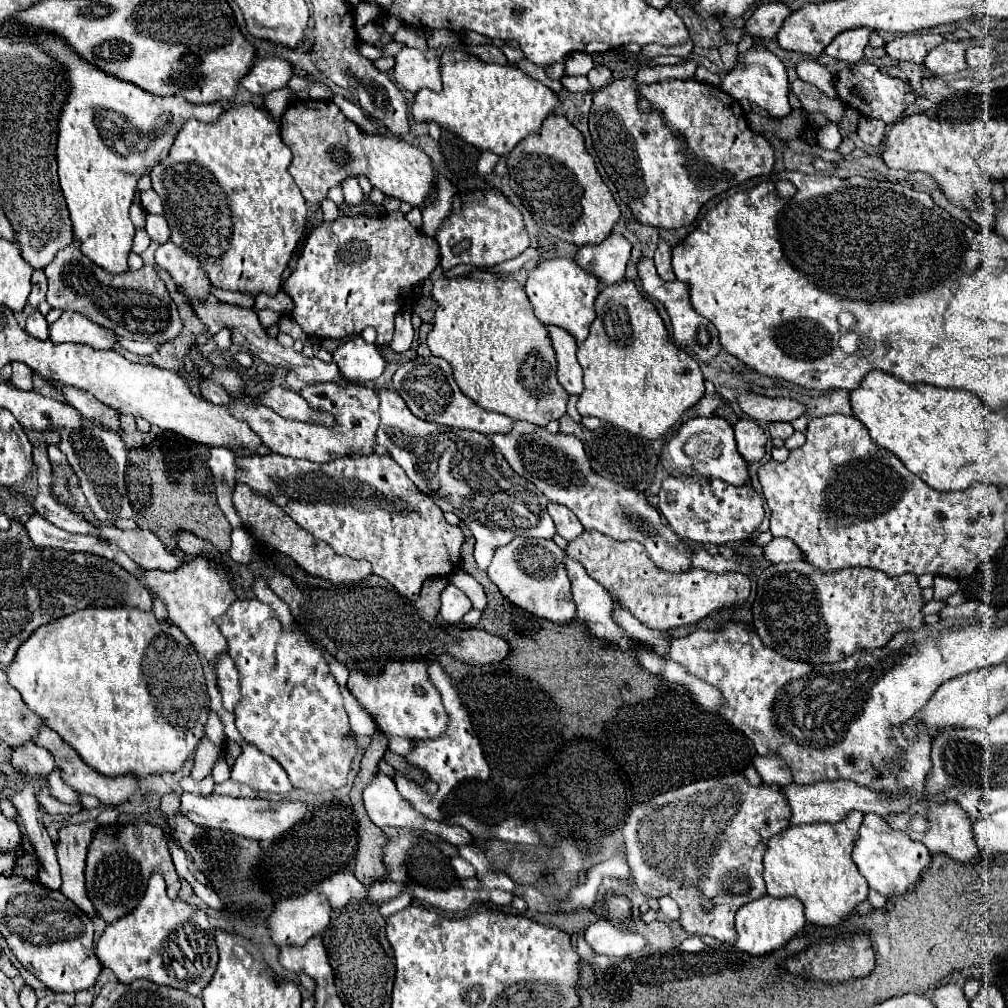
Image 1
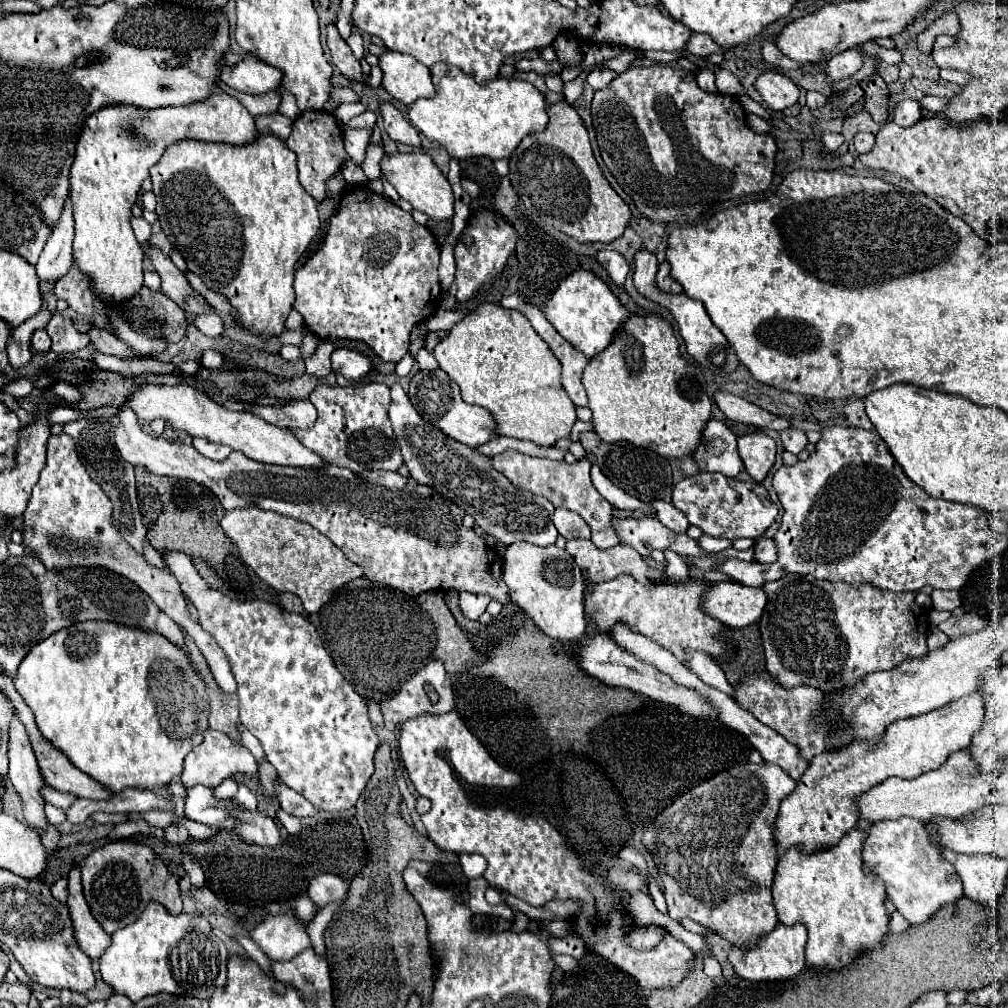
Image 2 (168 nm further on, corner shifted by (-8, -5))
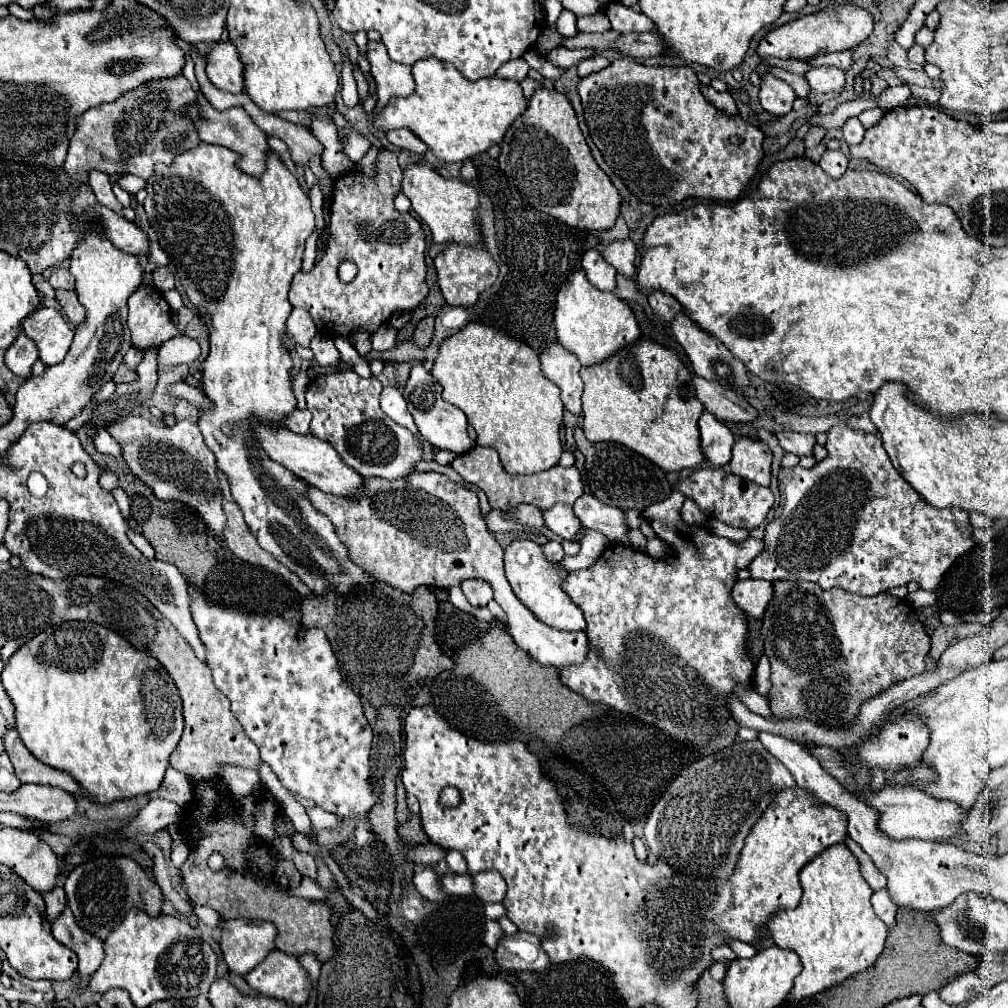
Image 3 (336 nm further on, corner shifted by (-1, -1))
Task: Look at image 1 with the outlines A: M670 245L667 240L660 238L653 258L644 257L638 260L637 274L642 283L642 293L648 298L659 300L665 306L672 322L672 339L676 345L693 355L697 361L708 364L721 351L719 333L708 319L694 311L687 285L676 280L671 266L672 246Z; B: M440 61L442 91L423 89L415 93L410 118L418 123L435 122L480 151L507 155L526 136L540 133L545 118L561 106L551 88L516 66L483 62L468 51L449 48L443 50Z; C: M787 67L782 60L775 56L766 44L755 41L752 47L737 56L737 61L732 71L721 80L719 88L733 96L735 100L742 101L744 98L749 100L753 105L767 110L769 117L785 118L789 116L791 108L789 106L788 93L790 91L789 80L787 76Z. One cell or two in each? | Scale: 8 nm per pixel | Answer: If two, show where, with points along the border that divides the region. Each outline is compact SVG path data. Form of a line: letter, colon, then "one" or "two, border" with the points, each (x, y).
A: two, border (653, 258), (652, 261), (657, 275), (665, 280), (675, 280)
B: one
C: one

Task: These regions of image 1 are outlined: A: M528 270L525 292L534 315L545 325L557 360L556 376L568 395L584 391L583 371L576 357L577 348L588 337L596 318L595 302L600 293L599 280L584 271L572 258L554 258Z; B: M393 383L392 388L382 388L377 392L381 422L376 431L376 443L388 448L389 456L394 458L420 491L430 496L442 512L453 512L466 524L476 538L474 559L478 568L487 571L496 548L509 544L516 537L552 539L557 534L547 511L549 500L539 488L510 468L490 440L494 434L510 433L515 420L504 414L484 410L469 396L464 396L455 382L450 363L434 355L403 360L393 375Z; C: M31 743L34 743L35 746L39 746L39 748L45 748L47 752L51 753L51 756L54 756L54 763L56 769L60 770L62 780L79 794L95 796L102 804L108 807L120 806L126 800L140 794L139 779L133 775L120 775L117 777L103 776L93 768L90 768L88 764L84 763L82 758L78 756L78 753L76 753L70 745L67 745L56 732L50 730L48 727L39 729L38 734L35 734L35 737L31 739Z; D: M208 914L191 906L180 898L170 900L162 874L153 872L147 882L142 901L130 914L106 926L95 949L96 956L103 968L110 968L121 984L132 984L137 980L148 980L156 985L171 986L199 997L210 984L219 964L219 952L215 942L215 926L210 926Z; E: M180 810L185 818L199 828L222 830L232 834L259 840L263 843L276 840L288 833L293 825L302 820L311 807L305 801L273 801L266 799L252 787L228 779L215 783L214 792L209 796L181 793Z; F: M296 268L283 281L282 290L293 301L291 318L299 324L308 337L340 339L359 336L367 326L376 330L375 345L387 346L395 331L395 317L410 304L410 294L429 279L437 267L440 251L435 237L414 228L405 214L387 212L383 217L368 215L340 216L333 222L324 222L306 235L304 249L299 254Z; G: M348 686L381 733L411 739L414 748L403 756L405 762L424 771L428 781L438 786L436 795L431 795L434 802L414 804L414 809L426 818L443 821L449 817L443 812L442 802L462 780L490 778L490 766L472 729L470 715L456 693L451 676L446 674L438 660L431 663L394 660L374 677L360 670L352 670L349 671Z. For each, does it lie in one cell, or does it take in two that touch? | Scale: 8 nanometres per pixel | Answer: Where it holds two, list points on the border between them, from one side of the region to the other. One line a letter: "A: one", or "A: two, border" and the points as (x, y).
A: two, border (545, 325), (552, 324), (562, 327), (578, 345)
B: two, border (391, 388), (419, 418), (461, 429), (471, 429), (489, 437)
C: one
D: one
E: two, border (213, 794), (252, 798), (263, 795)
F: one
G: two, border (429, 663), (428, 676), (440, 693), (448, 722), (435, 738), (411, 739)

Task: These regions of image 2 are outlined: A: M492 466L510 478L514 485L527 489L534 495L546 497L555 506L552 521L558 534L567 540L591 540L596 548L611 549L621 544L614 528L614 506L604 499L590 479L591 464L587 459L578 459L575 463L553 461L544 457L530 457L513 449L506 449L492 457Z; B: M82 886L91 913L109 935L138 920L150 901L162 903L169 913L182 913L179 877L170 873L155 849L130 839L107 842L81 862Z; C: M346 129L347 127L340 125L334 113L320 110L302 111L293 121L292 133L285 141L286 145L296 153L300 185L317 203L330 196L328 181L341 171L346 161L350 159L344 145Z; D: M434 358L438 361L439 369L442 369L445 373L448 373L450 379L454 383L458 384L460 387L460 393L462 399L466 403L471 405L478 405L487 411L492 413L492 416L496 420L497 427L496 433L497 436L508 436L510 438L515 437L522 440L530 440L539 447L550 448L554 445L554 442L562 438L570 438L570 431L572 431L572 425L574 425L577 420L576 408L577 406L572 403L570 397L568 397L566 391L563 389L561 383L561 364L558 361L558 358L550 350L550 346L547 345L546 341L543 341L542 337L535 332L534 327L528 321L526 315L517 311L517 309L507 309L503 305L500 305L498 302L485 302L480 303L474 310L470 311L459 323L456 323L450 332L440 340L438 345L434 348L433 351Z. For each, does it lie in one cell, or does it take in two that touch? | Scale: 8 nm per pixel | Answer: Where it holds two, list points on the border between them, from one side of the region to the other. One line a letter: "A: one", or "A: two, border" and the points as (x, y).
A: two, border (555, 508), (564, 506), (573, 510), (589, 526), (591, 539)
B: one
C: one
D: one

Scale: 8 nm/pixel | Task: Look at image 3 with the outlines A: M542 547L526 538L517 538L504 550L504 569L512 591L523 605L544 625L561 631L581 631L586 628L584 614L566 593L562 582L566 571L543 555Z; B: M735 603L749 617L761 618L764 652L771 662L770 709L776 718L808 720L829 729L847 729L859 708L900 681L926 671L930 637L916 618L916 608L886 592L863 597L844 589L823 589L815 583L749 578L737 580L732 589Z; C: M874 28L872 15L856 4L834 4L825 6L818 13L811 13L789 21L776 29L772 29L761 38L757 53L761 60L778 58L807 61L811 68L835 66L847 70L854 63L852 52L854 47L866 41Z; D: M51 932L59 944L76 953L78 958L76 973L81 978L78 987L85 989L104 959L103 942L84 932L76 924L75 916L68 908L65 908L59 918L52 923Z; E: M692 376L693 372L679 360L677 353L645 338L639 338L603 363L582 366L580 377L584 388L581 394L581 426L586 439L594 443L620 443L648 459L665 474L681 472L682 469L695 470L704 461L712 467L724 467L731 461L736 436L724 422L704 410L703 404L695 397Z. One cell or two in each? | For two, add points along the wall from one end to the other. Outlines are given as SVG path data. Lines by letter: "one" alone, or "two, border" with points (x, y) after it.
A: one
B: two, border (773, 582), (773, 596), (766, 606), (762, 618)
C: two, border (852, 51), (845, 49), (830, 52), (825, 55), (815, 56), (808, 62)
D: one
E: two, border (704, 410), (698, 419), (697, 425), (700, 447), (705, 460)

